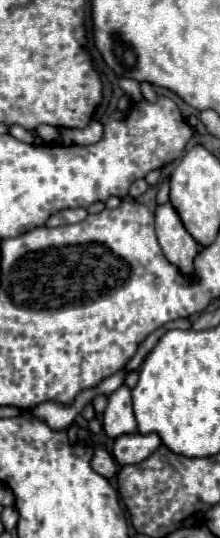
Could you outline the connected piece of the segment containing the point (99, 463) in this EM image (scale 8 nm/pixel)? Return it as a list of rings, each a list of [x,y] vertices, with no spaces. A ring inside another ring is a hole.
[[[101,446],[95,448],[91,466],[93,466],[93,470],[95,470],[97,474],[101,474],[101,476],[105,476],[105,478],[113,478],[113,476],[117,474],[117,464],[115,464],[115,460],[113,460],[111,454],[109,454],[105,448],[101,448]]]

